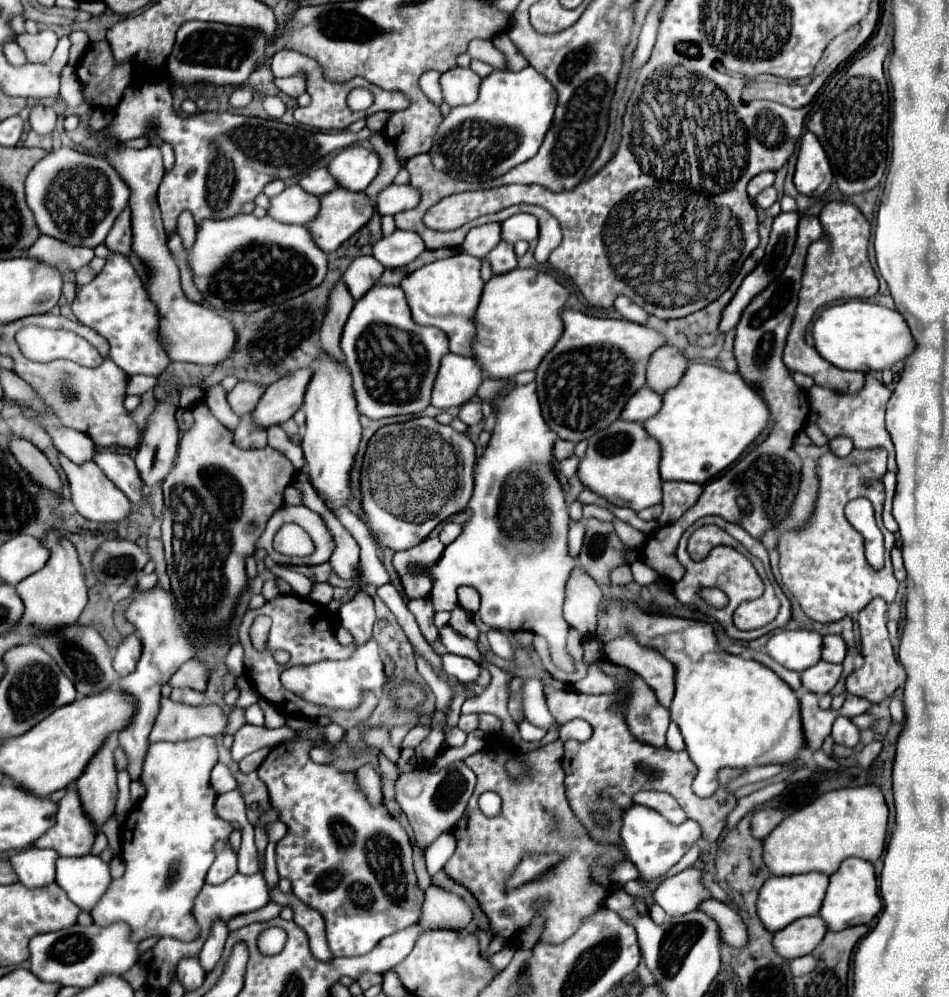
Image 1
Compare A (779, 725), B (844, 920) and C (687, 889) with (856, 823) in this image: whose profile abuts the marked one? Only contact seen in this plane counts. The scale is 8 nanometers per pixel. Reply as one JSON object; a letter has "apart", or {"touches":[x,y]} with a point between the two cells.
{"A":"apart","B":{"touches":[849,857]},"C":"apart"}

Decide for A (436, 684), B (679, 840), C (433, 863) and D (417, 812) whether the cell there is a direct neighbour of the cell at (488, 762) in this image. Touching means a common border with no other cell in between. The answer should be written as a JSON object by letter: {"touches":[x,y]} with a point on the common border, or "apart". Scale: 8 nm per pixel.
{"A":"apart","B":{"touches":[624,851]},"C":{"touches":[454,850]},"D":{"touches":[472,792]}}

